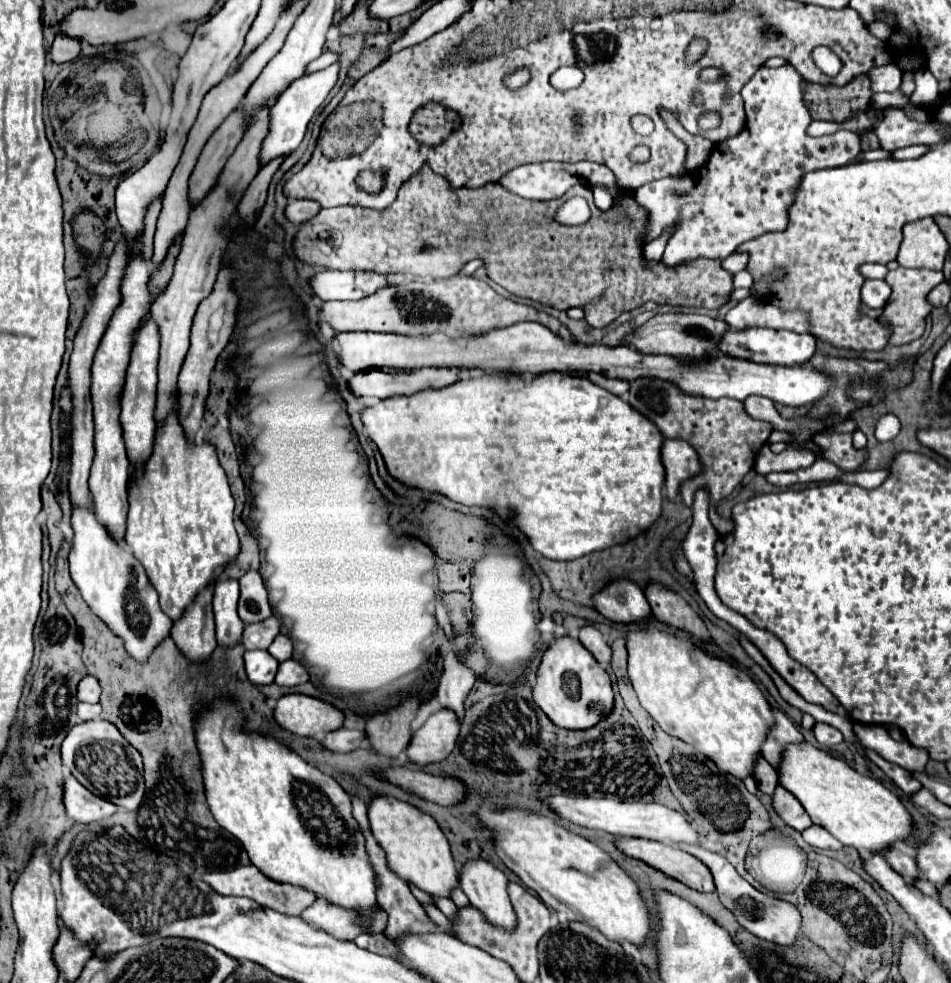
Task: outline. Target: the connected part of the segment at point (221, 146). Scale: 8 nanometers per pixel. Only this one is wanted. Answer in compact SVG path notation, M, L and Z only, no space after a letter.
M235 110L211 134L189 178L189 190L187 190L189 204L197 204L213 188L227 158L235 152L237 144L241 142L243 132L245 132L245 114L241 110Z

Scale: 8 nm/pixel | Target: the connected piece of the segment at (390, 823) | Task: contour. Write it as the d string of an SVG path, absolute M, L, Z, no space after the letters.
M379 796L369 806L369 822L371 834L385 850L387 868L395 876L399 876L407 884L421 888L427 896L451 898L451 892L459 888L459 870L451 856L447 838L443 836L435 820L431 820L431 816L395 798Z

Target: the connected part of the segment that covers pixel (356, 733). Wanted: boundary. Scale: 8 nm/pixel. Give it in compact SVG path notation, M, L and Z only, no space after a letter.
M339 728L335 732L325 734L325 738L319 740L319 744L331 752L353 752L361 748L365 742L363 730L349 730L349 728Z

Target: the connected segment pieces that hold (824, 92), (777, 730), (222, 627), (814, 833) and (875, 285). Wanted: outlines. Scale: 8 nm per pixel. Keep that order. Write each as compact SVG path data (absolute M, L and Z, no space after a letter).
M865 74L851 80L847 86L821 86L821 84L807 84L805 102L813 112L815 120L833 120L843 122L855 110L863 110L869 106L869 80Z
M773 710L773 712L775 712L777 726L769 732L767 742L763 744L763 758L777 770L777 766L781 764L781 756L783 756L779 752L783 752L787 748L787 744L805 742L805 738L781 710Z
M219 580L213 594L213 614L217 626L217 642L227 650L241 642L243 632L243 622L237 616L237 598L237 580Z
M815 824L803 832L803 840L821 850L841 850L843 848L843 844L839 840L833 840L833 836L829 836L829 832L825 832L825 828L815 826Z
M866 279L860 295L869 308L883 308L891 296L891 288L885 280Z

